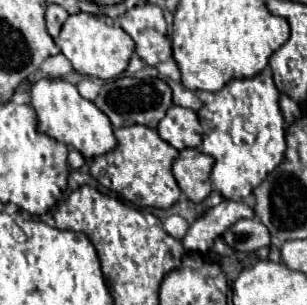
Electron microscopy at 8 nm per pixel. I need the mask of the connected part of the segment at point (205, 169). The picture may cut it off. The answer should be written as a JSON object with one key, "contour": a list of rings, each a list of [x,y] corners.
{"contour":[[[200,149],[180,151],[180,157],[174,161],[172,171],[174,171],[174,177],[180,185],[180,189],[188,195],[190,201],[200,203],[210,195],[212,165],[214,165],[212,157],[208,157]]]}

